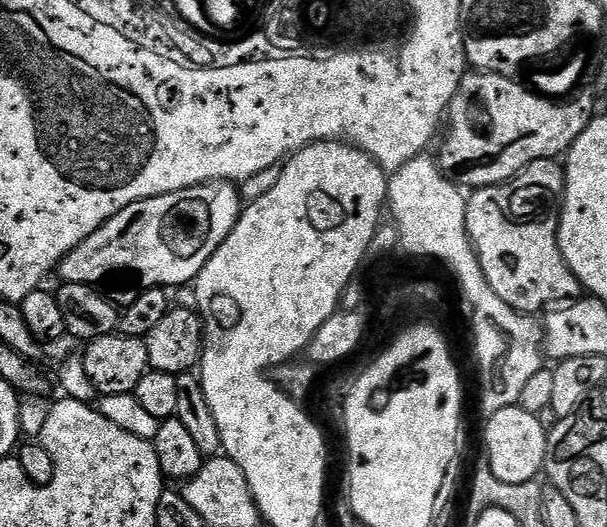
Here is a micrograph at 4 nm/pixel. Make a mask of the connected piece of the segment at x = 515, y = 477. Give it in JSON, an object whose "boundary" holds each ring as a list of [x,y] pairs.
{"boundary":[[[509,405],[489,414],[486,420],[486,453],[492,475],[504,483],[528,483],[543,472],[546,464],[547,426],[542,426],[543,418],[537,413],[524,411],[521,405]]]}

